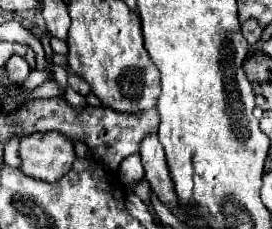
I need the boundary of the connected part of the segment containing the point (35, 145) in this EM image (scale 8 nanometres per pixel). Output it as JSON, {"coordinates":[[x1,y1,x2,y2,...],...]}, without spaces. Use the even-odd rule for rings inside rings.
{"coordinates":[[60,132,28,134,20,140,20,170,44,182,56,182,70,172,76,152,70,138]]}

